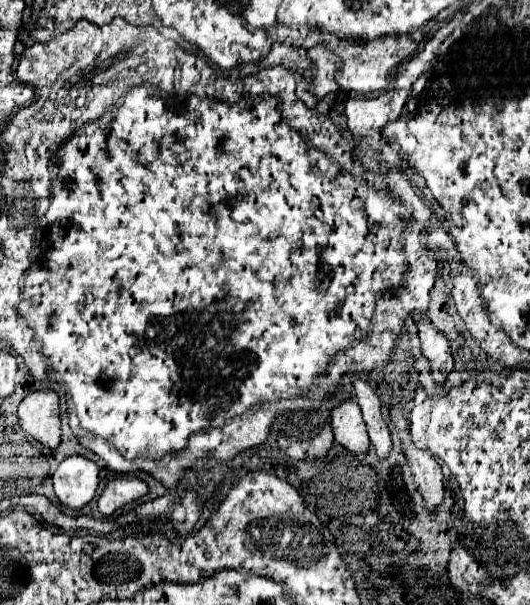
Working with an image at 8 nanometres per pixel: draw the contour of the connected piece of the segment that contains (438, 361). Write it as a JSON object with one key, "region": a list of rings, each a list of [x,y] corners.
{"region":[[[426,323],[418,325],[418,335],[420,335],[420,349],[422,349],[422,355],[430,363],[430,373],[432,373],[434,383],[444,385],[446,375],[442,373],[450,373],[454,365],[454,359],[448,347],[448,339]]]}

